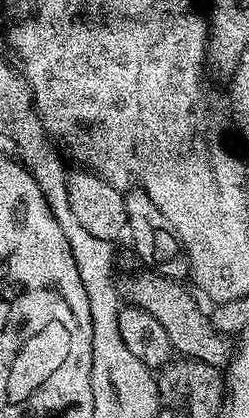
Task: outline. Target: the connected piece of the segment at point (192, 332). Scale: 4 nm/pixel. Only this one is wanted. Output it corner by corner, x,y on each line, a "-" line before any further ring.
142,270
136,275
128,277
127,295
125,291
126,302
132,307
140,307
149,313
153,313
153,317
157,317
157,321
161,321
161,325
165,325
165,333
169,333
172,348
180,356
192,361
208,363
220,369
226,368
233,358
232,344
227,344
230,343
227,341
215,343
217,332
212,329
211,320
206,314
191,319
190,293
181,284
174,283
173,280
166,279
163,275
154,275
156,273
154,270

